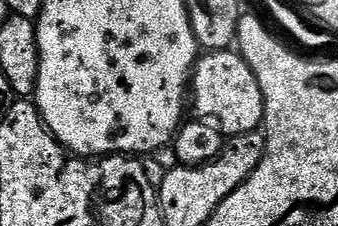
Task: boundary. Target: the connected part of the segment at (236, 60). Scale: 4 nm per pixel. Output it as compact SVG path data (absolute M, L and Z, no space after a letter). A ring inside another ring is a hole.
M236 50L208 52L201 55L200 59L196 61L190 81L190 100L191 103L196 103L197 114L195 115L197 117L215 122L220 131L229 137L257 131L264 123L264 95L258 86L258 78L254 74L254 70L250 70L250 66L244 61L244 57Z

